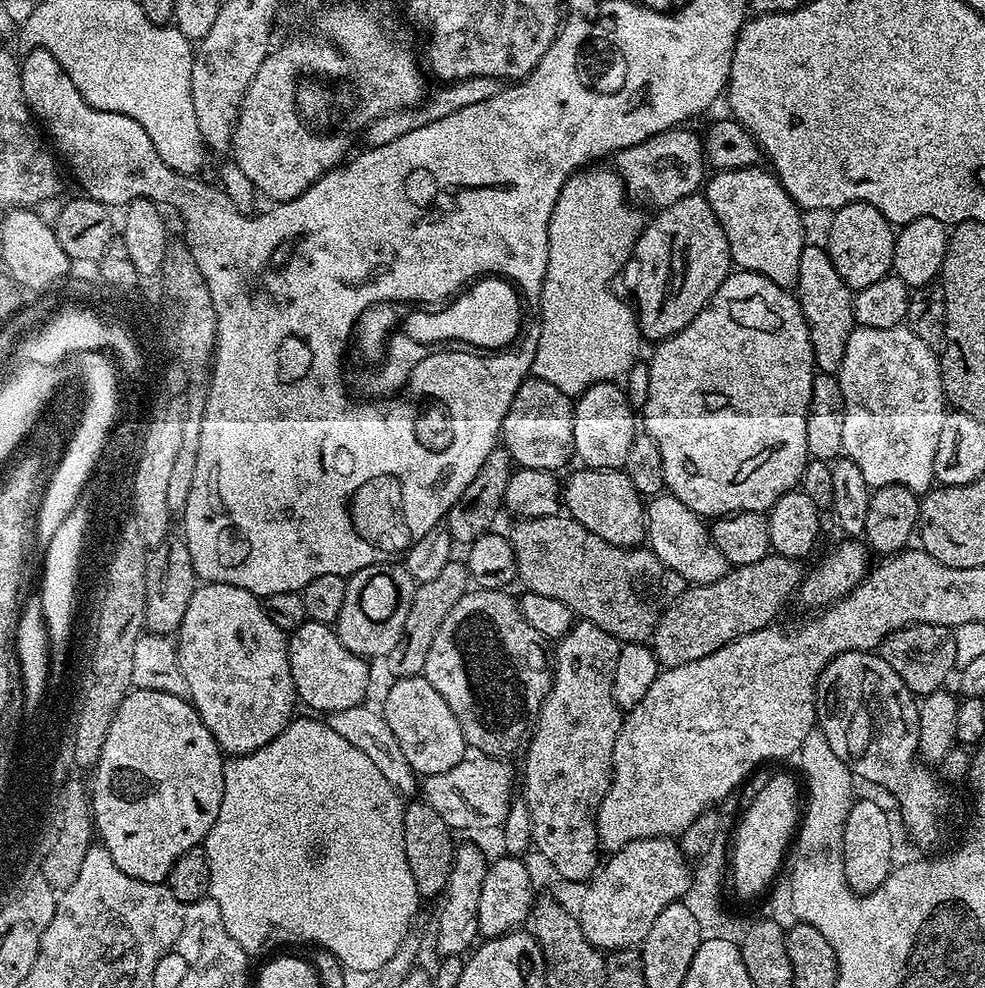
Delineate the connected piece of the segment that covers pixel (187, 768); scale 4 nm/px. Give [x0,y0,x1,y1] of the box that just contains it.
[90,689,225,884]

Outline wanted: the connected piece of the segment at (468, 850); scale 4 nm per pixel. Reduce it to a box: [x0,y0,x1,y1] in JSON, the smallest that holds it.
[436,843,489,957]

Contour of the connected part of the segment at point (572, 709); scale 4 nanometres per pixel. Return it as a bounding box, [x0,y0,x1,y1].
[522,620,622,881]

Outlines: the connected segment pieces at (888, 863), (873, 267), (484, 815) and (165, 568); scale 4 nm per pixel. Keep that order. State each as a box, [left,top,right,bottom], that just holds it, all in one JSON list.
[[842,799,892,896],[826,204,896,293],[418,758,514,829],[144,538,198,638]]

